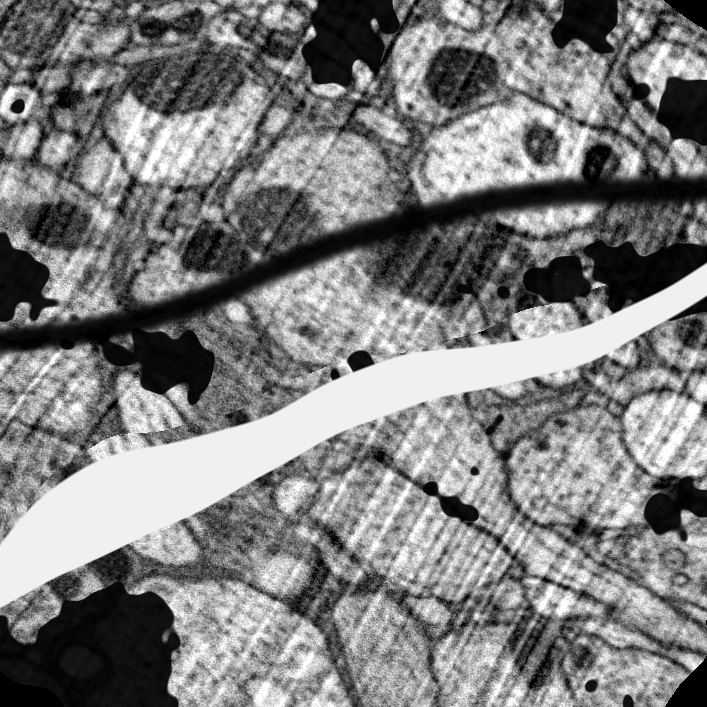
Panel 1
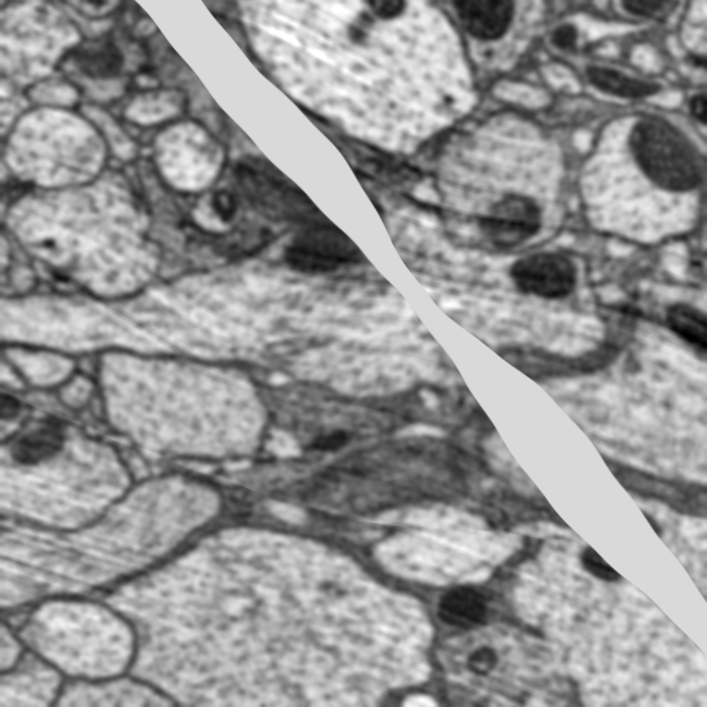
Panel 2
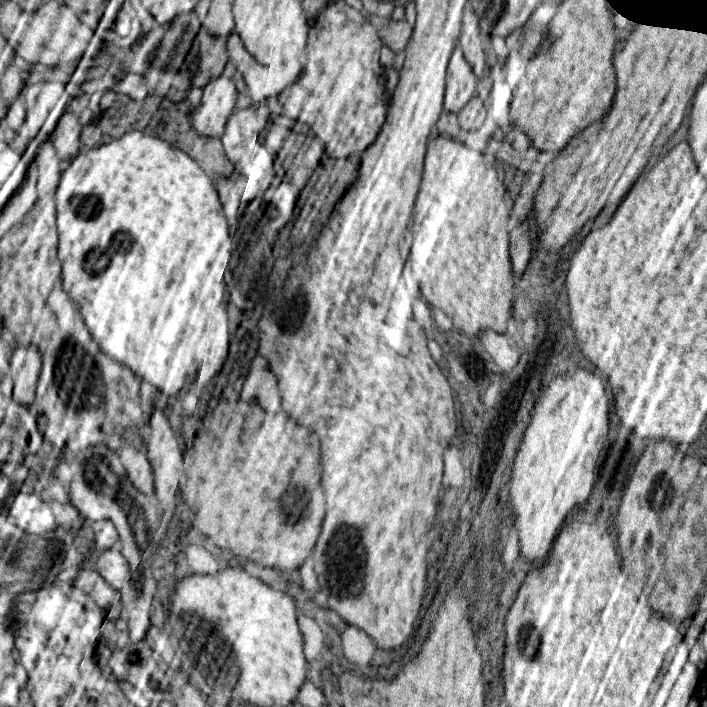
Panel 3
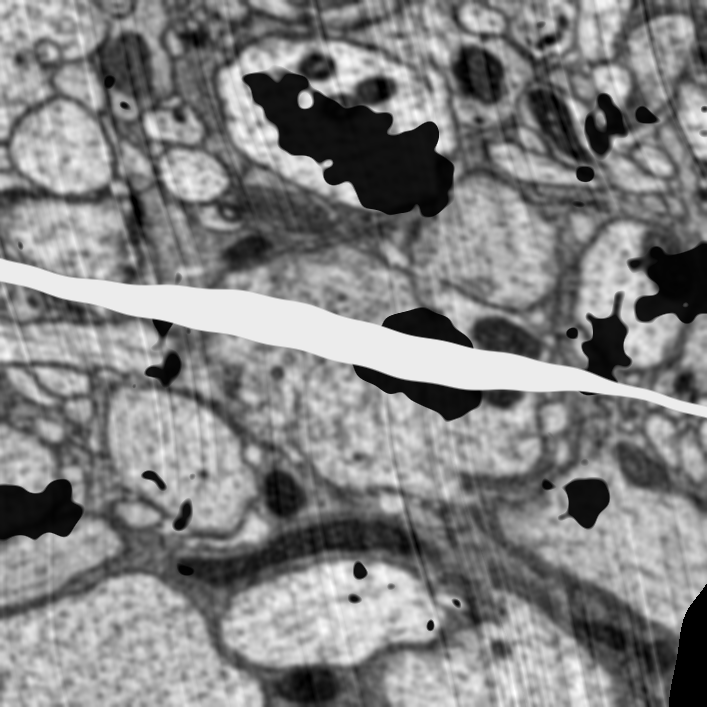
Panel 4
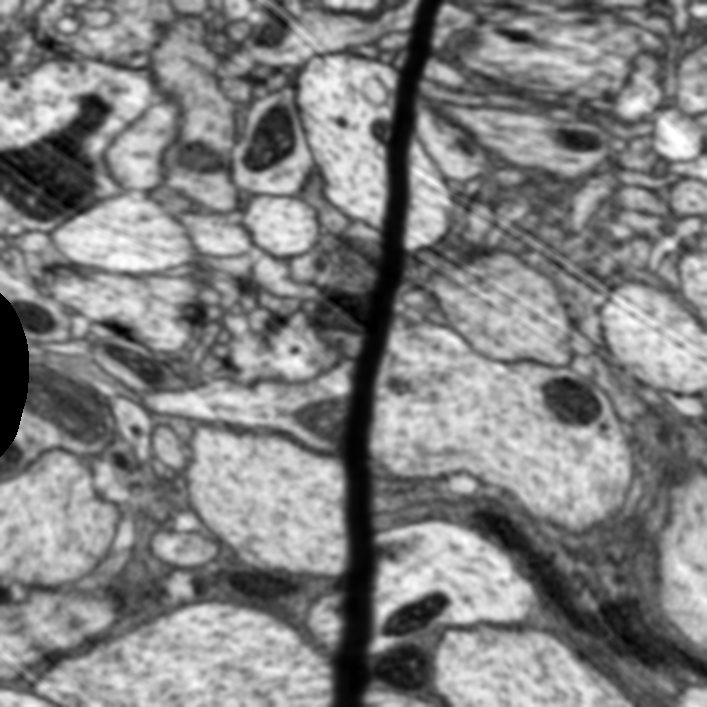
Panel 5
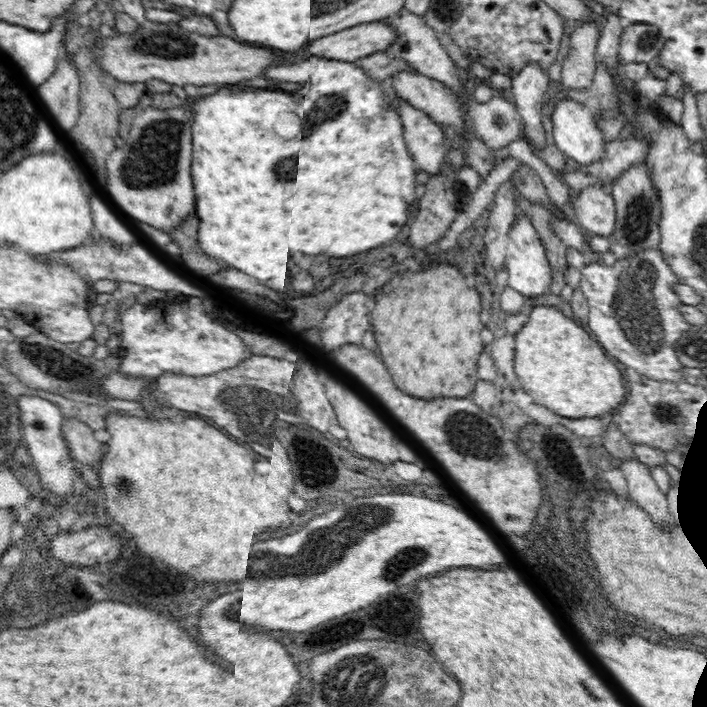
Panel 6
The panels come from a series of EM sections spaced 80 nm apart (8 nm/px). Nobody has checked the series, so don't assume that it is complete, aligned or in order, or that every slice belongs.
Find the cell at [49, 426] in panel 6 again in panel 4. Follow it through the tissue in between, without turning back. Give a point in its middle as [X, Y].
[25, 386]

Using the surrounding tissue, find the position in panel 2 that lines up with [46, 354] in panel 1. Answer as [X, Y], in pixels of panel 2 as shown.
[577, 568]

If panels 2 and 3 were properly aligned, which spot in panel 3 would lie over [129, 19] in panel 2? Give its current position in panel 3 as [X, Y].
[139, 64]

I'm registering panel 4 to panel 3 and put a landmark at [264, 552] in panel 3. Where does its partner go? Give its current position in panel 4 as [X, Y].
[543, 270]

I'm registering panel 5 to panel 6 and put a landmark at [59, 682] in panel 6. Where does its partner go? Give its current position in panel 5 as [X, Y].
[146, 681]

